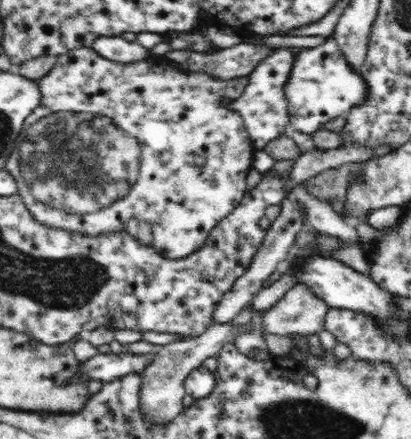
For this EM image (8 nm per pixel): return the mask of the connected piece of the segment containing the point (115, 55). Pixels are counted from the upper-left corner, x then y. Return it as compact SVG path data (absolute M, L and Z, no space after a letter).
M121 36L98 37L93 41L91 48L97 54L117 63L143 61L152 56L150 49L146 49L137 41L127 41Z

